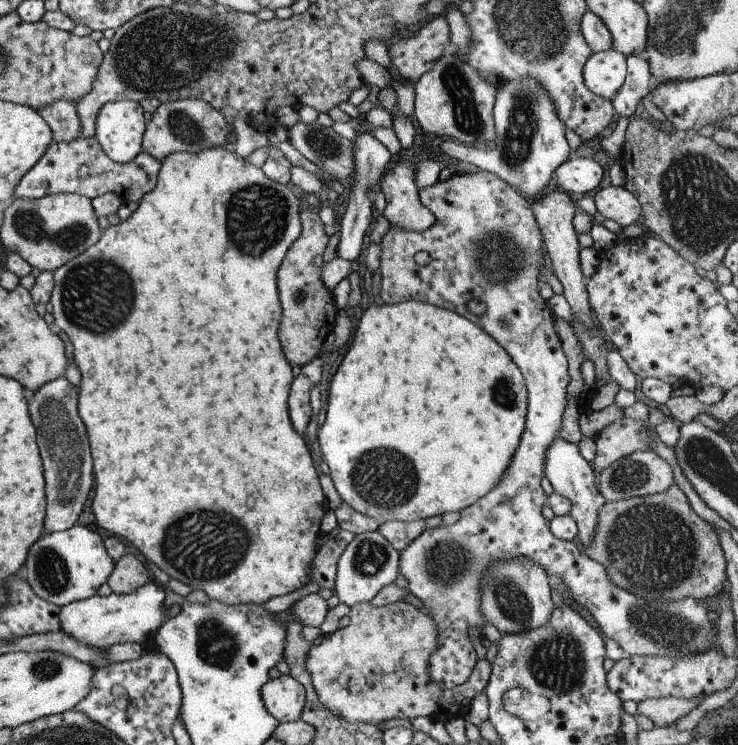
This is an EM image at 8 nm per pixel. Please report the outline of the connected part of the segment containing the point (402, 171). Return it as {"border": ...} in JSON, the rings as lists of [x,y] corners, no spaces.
{"border":[[[408,161],[398,162],[392,170],[386,171],[382,175],[378,184],[381,185],[385,201],[384,207],[380,212],[381,216],[387,220],[391,227],[420,233],[429,228],[434,218],[418,200],[418,188],[412,180],[414,166],[417,163],[417,161],[415,163]]]}

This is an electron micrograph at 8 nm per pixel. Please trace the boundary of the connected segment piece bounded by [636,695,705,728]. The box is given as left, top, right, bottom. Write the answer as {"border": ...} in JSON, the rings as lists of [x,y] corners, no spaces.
{"border":[[[705,695],[690,699],[675,697],[643,699],[637,702],[636,714],[646,716],[652,720],[655,727],[663,728],[673,725],[678,718],[689,714],[693,708],[697,708],[704,697]]]}

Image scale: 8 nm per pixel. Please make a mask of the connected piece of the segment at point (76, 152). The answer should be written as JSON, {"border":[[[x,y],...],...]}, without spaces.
{"border":[[[95,136],[71,142],[51,142],[43,156],[19,179],[11,199],[38,199],[57,193],[75,193],[94,199],[113,193],[123,203],[138,202],[145,193],[153,190],[160,166],[158,160],[143,150],[125,163],[116,163],[106,156]]]}

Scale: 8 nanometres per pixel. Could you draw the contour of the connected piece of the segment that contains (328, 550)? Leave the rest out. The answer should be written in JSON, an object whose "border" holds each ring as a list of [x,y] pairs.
{"border":[[[337,525],[325,536],[325,542],[315,552],[311,562],[311,580],[321,588],[334,586],[336,577],[336,562],[345,547],[353,540],[352,532],[343,530]]]}

